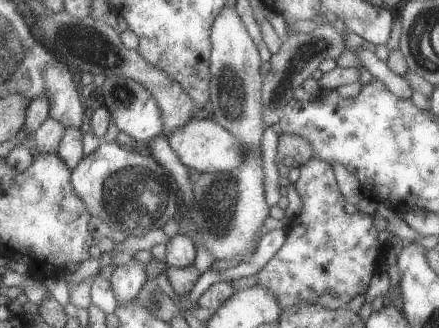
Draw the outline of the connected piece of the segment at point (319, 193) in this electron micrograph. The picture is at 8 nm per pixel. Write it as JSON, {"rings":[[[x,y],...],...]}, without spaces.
{"rings":[[[310,157],[303,165],[297,166],[299,179],[292,185],[301,199],[301,211],[289,220],[285,220],[285,243],[273,255],[263,269],[255,273],[257,279],[255,285],[265,287],[265,291],[271,291],[275,295],[280,309],[287,309],[301,303],[315,303],[323,309],[337,310],[346,306],[349,300],[357,295],[366,293],[371,277],[379,273],[379,267],[384,263],[385,243],[377,240],[378,232],[373,223],[373,214],[367,215],[355,211],[353,215],[347,215],[343,206],[345,197],[341,195],[333,176],[332,167],[325,161]]]}

